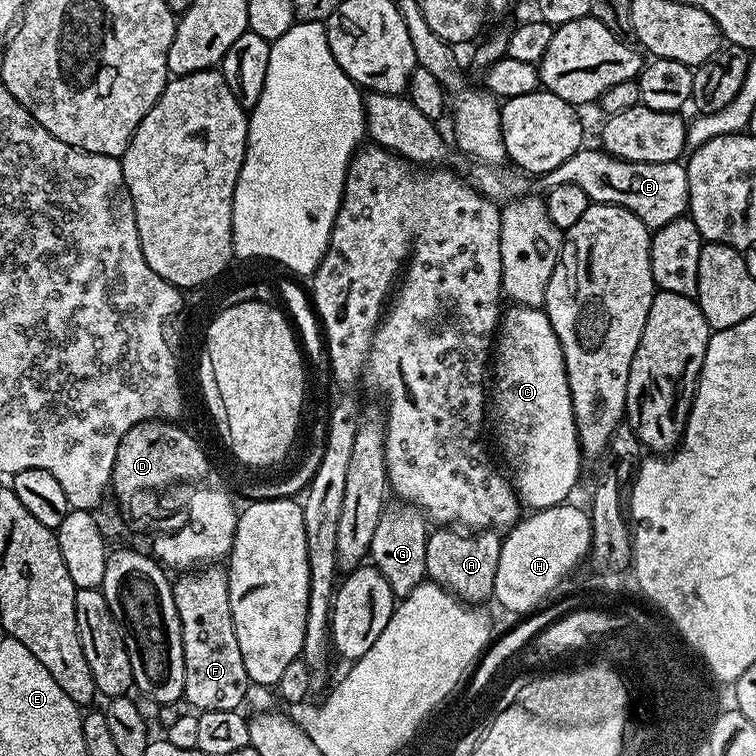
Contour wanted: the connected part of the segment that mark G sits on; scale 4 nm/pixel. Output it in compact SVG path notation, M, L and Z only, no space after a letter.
M407 502L389 503L378 519L370 553L371 563L380 571L382 578L390 582L393 597L403 598L410 595L419 584L425 583L426 542L430 531L429 521L419 508Z

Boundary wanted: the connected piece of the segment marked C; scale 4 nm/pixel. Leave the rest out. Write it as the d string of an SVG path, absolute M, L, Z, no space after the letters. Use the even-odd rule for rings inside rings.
M543 307L510 308L500 317L498 335L494 341L494 371L490 376L490 428L496 431L496 440L508 463L507 471L516 495L527 507L529 504L529 509L544 509L565 503L571 497L568 495L575 490L580 480L580 439L574 422L574 406L562 346L558 342L558 334L554 334L554 326L550 326L548 313Z

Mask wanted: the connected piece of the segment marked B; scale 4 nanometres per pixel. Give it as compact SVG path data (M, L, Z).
M581 148L548 173L541 175L541 189L554 185L581 186L591 203L620 205L634 214L650 230L674 222L688 212L690 182L687 167L680 160L674 162L630 162L610 155L602 148Z

